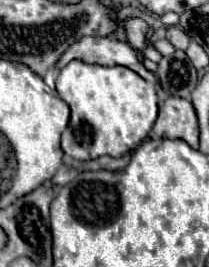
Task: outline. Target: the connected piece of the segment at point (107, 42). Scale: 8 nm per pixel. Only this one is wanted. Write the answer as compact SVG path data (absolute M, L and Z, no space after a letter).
M82 38L64 52L56 68L66 66L70 60L82 60L88 64L102 64L102 66L116 64L132 70L138 70L140 66L138 52L128 42L120 42L114 38Z

